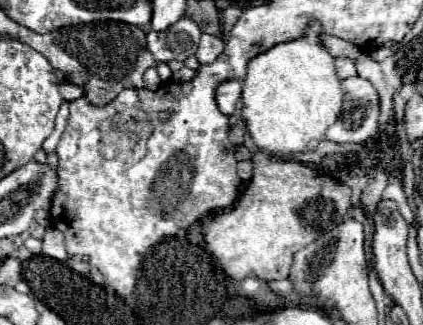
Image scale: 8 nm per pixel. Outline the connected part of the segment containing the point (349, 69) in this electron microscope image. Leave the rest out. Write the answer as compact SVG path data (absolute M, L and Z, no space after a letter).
M339 57L335 61L335 67L337 67L337 75L341 79L349 79L349 77L355 77L357 75L357 69L355 69L355 63L347 57Z

